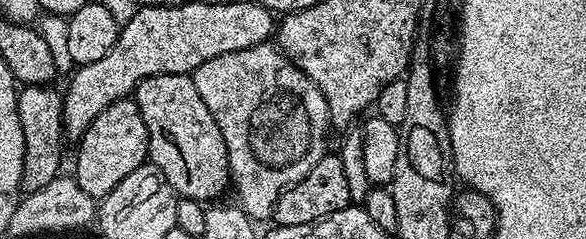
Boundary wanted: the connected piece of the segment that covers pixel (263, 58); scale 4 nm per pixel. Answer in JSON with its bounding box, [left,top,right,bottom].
[193,44,329,222]

